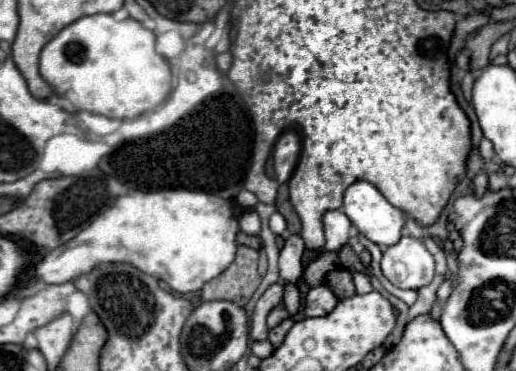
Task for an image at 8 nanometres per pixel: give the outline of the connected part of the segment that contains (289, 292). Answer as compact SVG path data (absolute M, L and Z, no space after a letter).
M286 285L283 302L286 303L286 309L288 309L290 315L298 313L298 309L300 309L300 291L294 285Z

